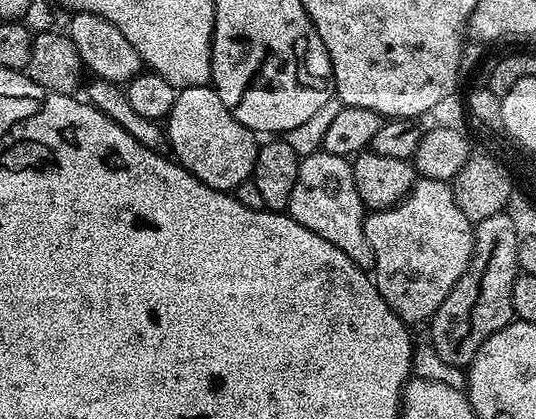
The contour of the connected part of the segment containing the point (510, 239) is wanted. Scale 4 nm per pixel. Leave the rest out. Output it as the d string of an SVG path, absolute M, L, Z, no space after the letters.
M506 212L477 221L474 229L474 253L468 270L456 286L440 302L440 310L430 317L428 342L452 366L465 369L476 358L476 350L496 330L504 330L515 319L512 306L512 286L520 274L518 246L520 235Z

